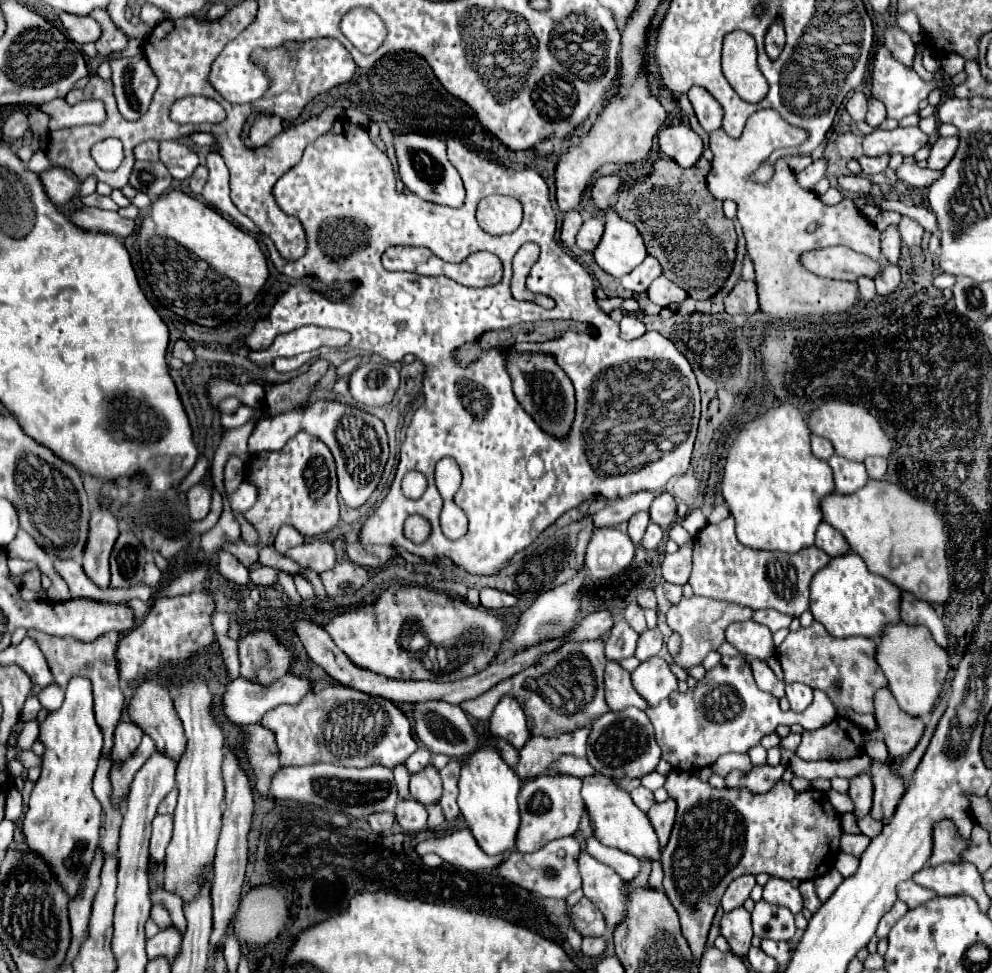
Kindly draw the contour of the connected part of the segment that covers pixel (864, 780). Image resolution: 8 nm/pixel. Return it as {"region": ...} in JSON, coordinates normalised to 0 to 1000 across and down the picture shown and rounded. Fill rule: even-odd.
{"region":[[[875,795],[859,798],[855,816],[863,828],[863,841],[873,839],[879,830],[879,800]]]}

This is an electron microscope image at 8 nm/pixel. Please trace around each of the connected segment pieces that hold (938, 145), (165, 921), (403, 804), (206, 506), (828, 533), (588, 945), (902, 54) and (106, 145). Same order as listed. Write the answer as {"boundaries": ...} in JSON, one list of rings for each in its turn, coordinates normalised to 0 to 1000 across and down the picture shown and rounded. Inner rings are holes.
{"boundaries":[[[[946,142],[940,152],[938,152],[938,160],[935,160],[935,173],[940,175],[950,175],[962,160],[966,152],[966,142]]],[[[155,929],[153,930],[151,936],[151,945],[153,945],[161,954],[161,956],[167,956],[173,952],[173,946],[171,946],[171,940],[167,931],[165,929]]],[[[403,820],[399,826],[399,845],[405,849],[409,855],[421,855],[429,853],[429,828],[419,824],[417,820]]],[[[204,495],[190,504],[188,518],[190,518],[190,528],[192,528],[194,534],[208,532],[208,528],[212,524],[212,506],[214,506],[214,502],[204,499]]],[[[829,536],[825,541],[825,547],[823,547],[823,561],[827,565],[831,565],[833,569],[837,569],[839,573],[841,571],[851,571],[857,567],[857,559],[851,555],[851,551],[841,545],[837,539]]],[[[589,964],[587,966],[587,980],[589,983],[607,983],[611,976],[609,964]]],[[[895,27],[893,35],[891,35],[891,45],[901,55],[903,62],[907,62],[913,68],[919,68],[923,49],[921,49],[921,43],[919,43],[919,39],[917,39],[915,33],[911,33],[905,27]]],[[[109,142],[109,144],[95,148],[93,162],[97,164],[97,169],[103,175],[117,175],[121,171],[121,166],[125,164],[123,146],[119,142]]]]}

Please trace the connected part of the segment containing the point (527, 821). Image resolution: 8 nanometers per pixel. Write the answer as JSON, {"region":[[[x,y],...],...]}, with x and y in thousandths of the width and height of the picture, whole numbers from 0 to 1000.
{"region":[[[563,793],[563,795],[546,795],[536,800],[534,804],[528,804],[522,816],[522,826],[524,826],[524,837],[526,837],[526,847],[522,853],[520,861],[520,874],[522,876],[540,876],[548,867],[577,859],[583,855],[585,849],[585,839],[589,835],[589,822],[585,818],[587,810],[587,800]]]}

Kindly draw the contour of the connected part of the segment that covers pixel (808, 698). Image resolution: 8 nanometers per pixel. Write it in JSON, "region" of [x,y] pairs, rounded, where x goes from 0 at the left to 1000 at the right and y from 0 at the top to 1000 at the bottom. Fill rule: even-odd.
{"region":[[[792,703],[792,717],[800,732],[810,732],[819,721],[819,707],[810,703]]]}

